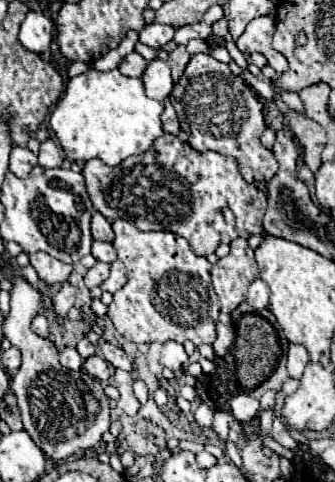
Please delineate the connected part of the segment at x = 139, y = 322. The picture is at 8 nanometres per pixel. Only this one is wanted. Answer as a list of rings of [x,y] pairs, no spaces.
[[[115,220],[113,222],[115,240],[113,246],[117,250],[119,260],[127,268],[127,284],[113,294],[113,302],[109,304],[107,316],[111,318],[117,332],[135,344],[151,344],[151,342],[185,342],[191,340],[195,346],[201,344],[213,344],[217,338],[215,324],[219,320],[219,300],[213,292],[211,284],[211,264],[207,258],[193,254],[187,240],[173,234],[173,232],[141,232],[133,228],[127,220]]]

